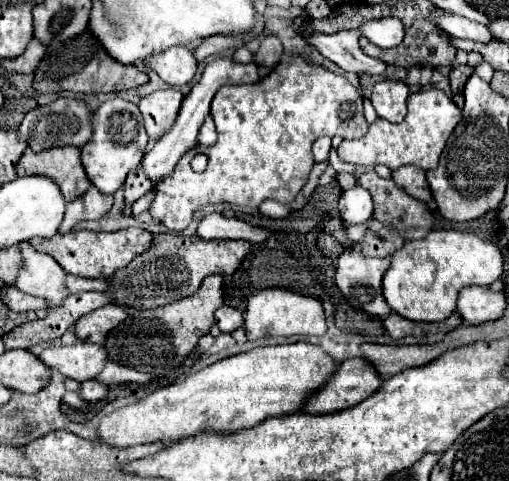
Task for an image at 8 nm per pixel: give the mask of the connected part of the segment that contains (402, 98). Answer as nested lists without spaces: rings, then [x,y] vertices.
[[[381,80],[373,86],[371,104],[377,110],[379,118],[389,122],[401,122],[407,114],[407,96],[409,86],[401,80]]]

